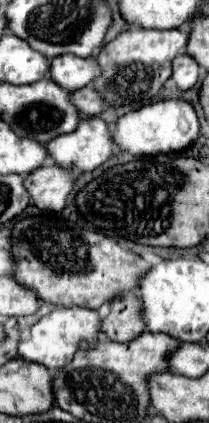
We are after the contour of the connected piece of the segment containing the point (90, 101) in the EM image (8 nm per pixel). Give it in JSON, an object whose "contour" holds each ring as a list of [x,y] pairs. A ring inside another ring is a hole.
{"contour":[[[80,88],[72,92],[72,102],[76,104],[80,116],[100,116],[104,112],[104,96],[94,88]]]}

